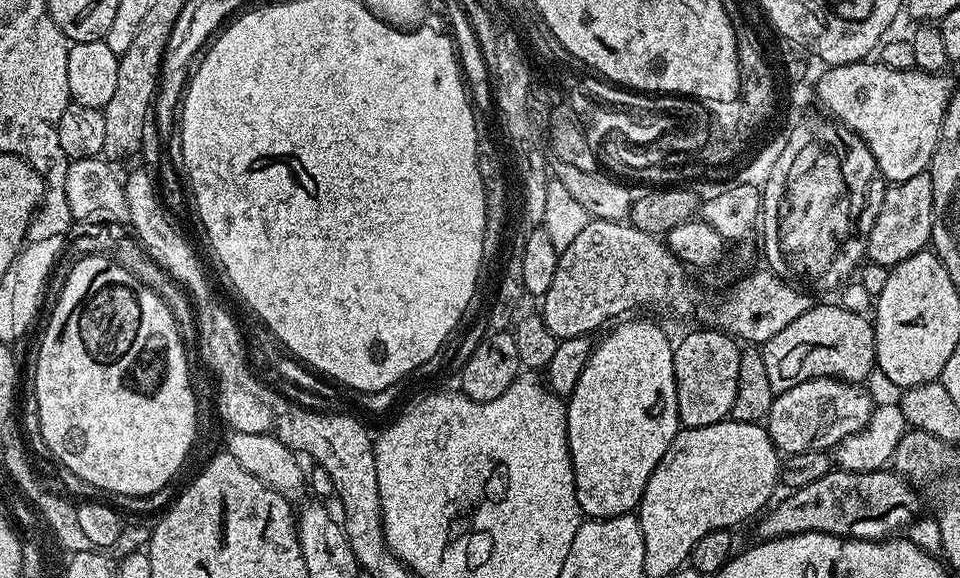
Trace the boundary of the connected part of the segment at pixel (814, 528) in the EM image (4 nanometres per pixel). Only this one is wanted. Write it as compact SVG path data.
M833 470L809 485L789 491L787 495L785 500L777 499L759 517L760 525L756 532L760 540L777 540L807 532L825 532L854 540L882 540L906 527L912 520L912 511L920 504L916 497L917 489L895 470Z

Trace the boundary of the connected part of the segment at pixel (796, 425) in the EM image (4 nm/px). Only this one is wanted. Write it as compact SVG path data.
M832 376L798 382L790 390L779 393L770 406L766 421L772 445L781 454L816 449L832 450L850 434L858 434L870 422L874 399L863 383L850 384Z

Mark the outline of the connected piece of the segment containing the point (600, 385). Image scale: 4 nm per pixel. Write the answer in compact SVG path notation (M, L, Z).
M636 318L617 323L611 329L613 332L589 351L586 366L566 400L576 497L581 513L597 520L626 516L639 509L650 474L654 474L658 462L662 462L662 454L670 450L670 442L674 442L682 427L674 378L673 341L668 341L667 334L654 321L632 319Z

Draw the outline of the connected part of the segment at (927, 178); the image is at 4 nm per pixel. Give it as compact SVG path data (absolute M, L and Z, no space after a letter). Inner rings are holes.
M928 172L914 174L914 178L906 178L906 182L892 184L884 193L884 201L878 210L878 218L874 218L874 226L868 239L867 259L874 264L881 264L891 270L895 264L910 258L915 252L923 252L929 247L932 239L932 178Z

